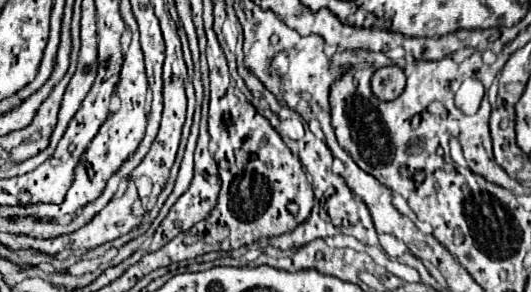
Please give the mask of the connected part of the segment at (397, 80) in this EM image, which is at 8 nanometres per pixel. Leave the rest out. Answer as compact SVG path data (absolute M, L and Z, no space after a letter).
M397 65L381 67L371 77L371 89L379 101L393 101L405 89L405 73Z

